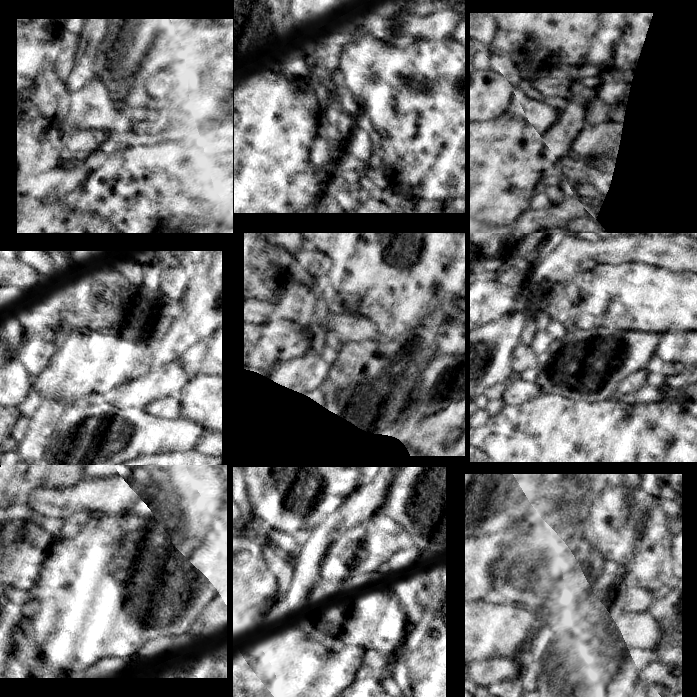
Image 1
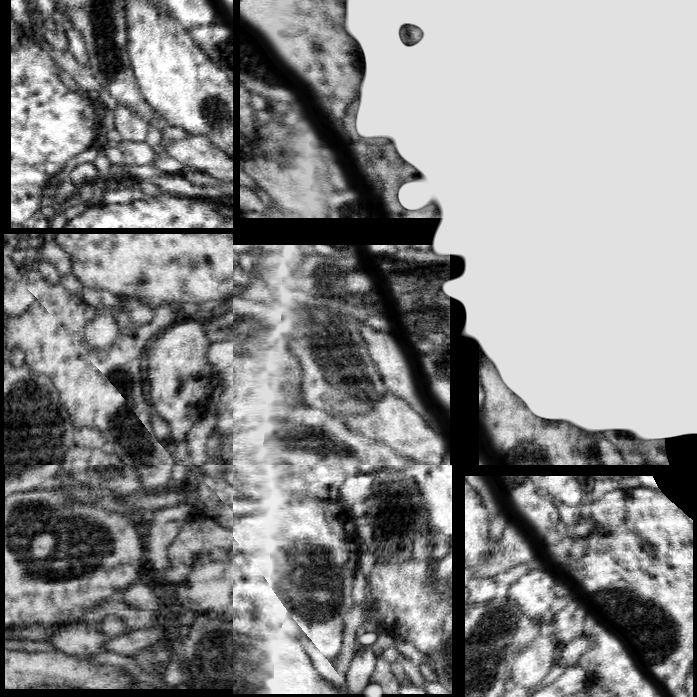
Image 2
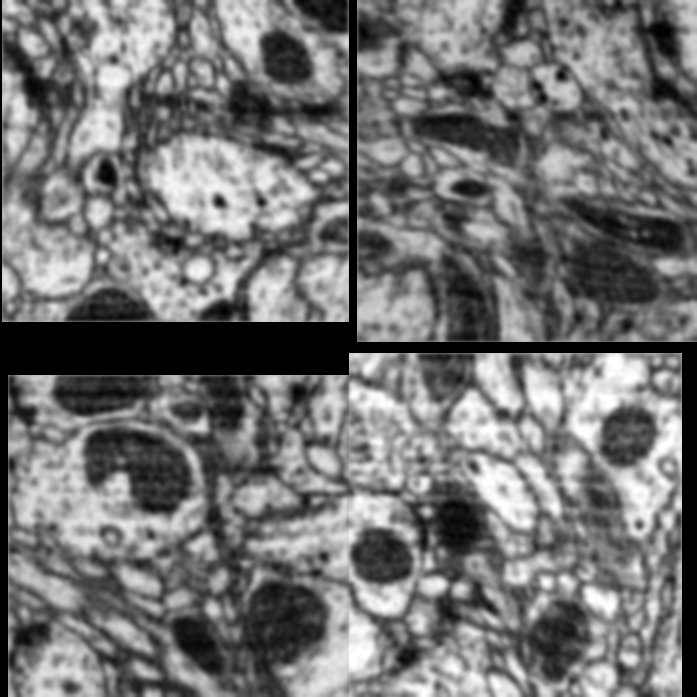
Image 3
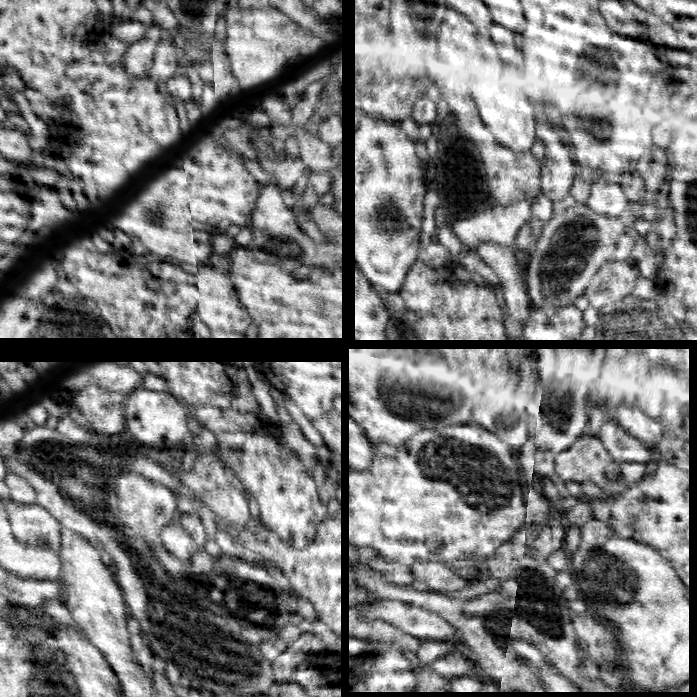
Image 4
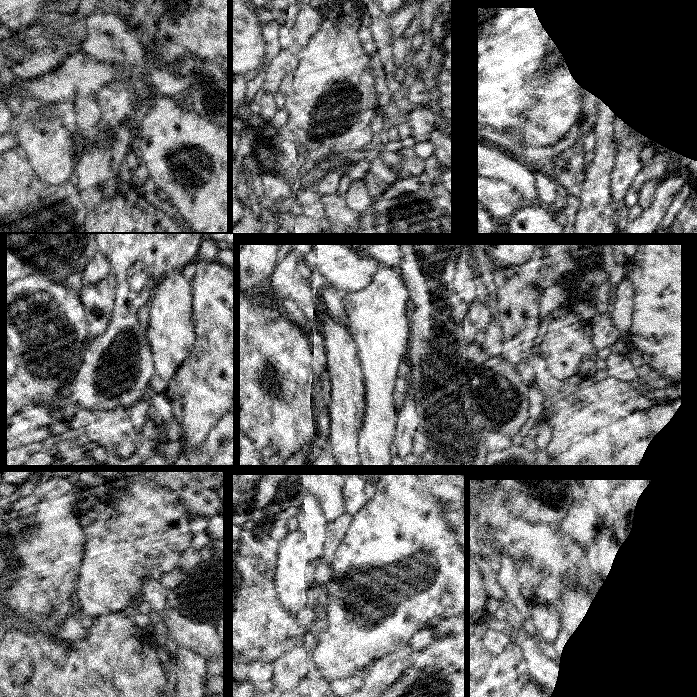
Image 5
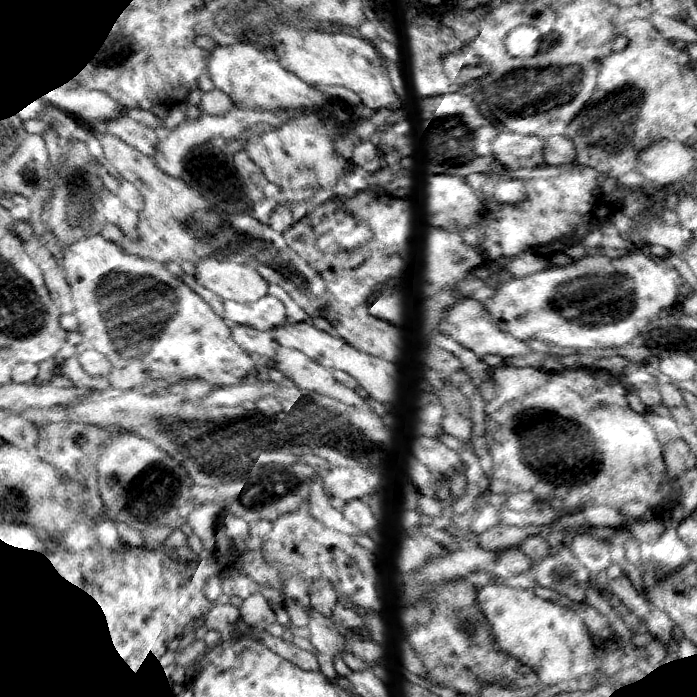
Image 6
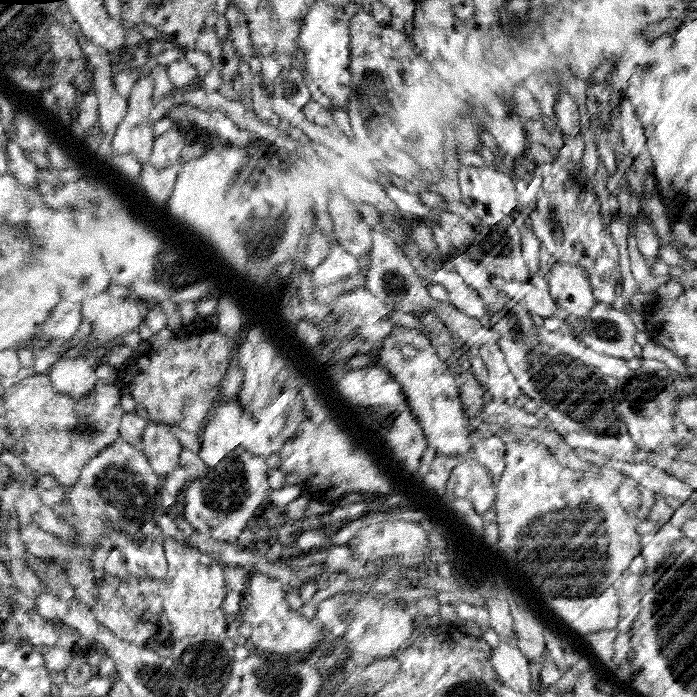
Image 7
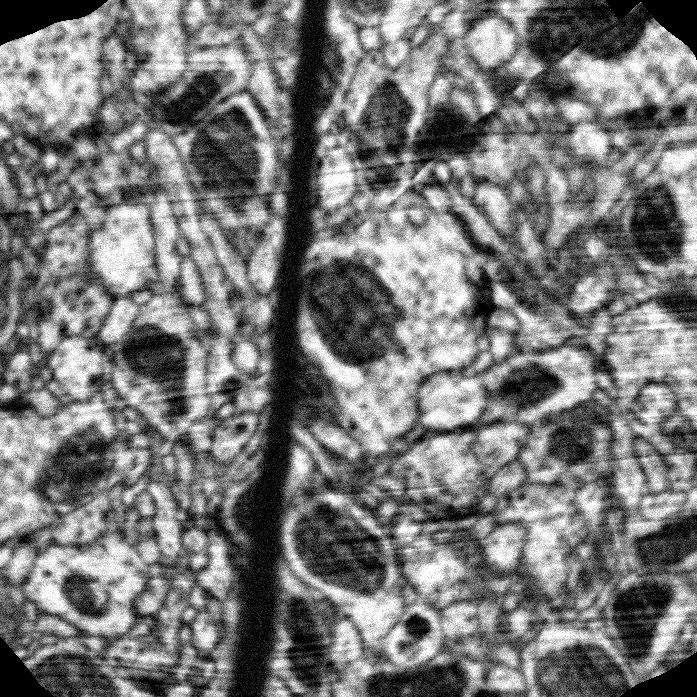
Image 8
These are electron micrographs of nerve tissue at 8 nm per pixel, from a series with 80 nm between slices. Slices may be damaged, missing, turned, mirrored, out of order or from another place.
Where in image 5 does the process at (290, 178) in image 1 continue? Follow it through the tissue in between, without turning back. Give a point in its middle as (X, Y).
(196, 164)

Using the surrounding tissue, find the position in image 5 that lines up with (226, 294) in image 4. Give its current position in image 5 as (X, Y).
(188, 300)

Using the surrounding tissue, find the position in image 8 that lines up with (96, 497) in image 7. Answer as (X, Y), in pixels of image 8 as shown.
(604, 459)

